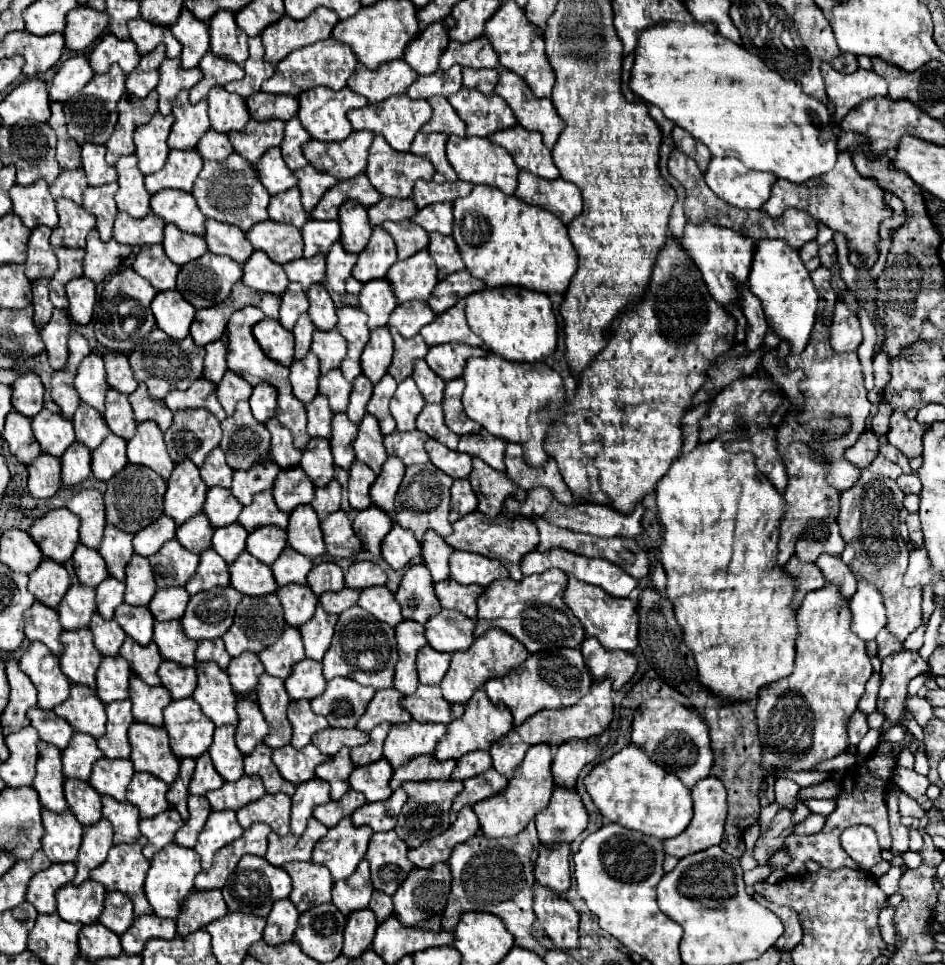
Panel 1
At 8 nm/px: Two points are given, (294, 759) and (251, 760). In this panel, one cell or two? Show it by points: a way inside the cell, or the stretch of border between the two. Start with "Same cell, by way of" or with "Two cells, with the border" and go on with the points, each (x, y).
Two cells, with the border (273, 750), (272, 759), (274, 765), (277, 767), (280, 777), (284, 778), (287, 782), (291, 782), (291, 784), (294, 784), (296, 787)

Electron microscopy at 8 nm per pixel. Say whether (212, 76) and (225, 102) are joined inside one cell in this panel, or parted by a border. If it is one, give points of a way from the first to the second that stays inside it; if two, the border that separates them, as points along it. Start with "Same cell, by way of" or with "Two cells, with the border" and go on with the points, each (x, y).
Two cells, with the border (207, 99), (209, 92), (215, 86), (225, 87)

